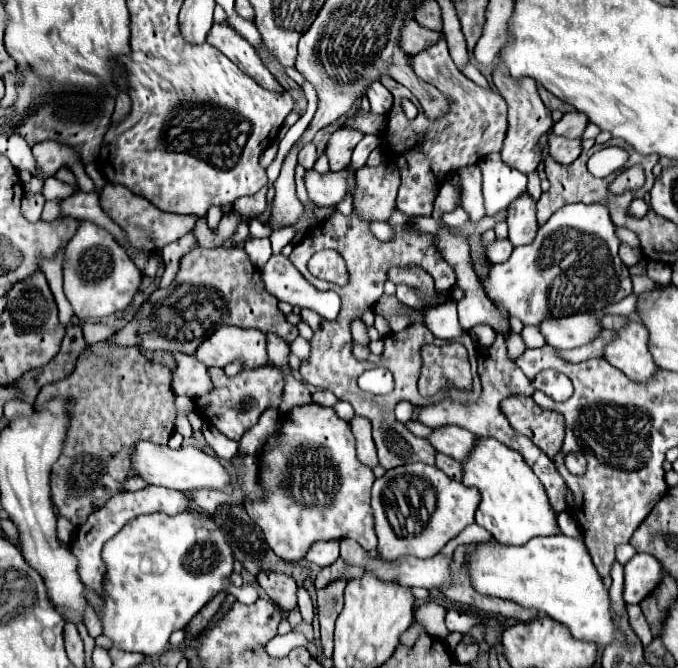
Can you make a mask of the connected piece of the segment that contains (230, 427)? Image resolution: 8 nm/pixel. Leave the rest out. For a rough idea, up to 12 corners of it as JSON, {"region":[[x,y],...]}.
{"region":[[272,365],[228,379],[212,367],[200,397],[204,421],[238,441],[268,407],[278,409],[284,377]]}

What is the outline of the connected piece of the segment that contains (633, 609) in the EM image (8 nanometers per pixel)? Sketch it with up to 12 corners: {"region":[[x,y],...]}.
{"region":[[627,605],[629,624],[646,649],[653,640],[639,605]]}

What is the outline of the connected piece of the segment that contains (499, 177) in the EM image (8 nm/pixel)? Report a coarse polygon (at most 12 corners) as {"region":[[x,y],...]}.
{"region":[[500,153],[478,163],[486,216],[527,190],[524,173]]}

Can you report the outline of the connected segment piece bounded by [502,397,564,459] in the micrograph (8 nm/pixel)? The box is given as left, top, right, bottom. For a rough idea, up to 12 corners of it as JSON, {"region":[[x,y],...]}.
{"region":[[508,397],[502,413],[550,459],[564,441],[564,417],[532,397]]}

